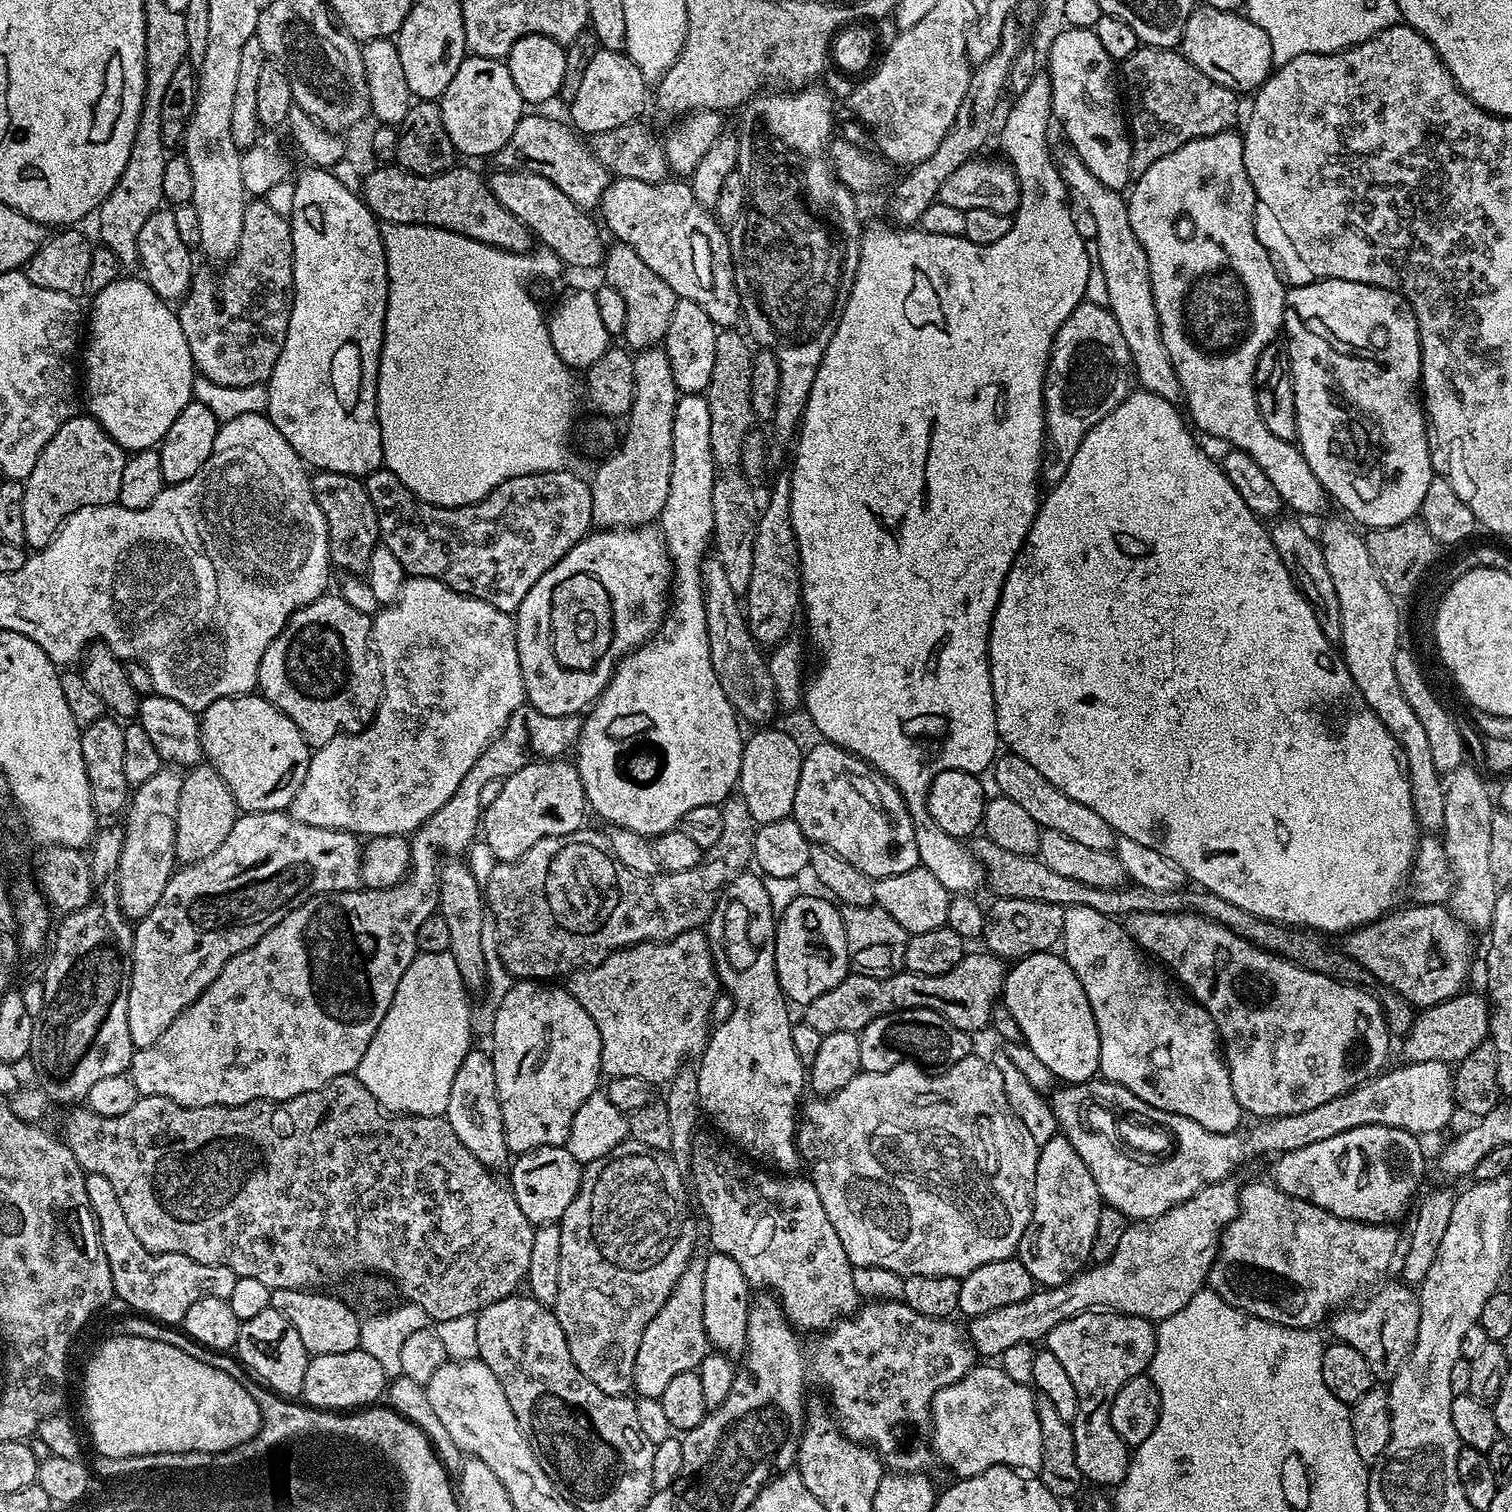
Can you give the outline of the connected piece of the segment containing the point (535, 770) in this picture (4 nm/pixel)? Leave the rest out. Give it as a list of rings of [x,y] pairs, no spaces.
[[[536,758],[526,766],[522,766],[518,774],[504,777],[503,782],[498,798],[487,804],[482,812],[482,839],[488,843],[490,850],[494,850],[497,862],[511,862],[522,858],[522,854],[526,854],[526,850],[530,850],[534,842],[542,842],[542,838],[579,832],[585,827],[584,787],[575,763],[568,761],[567,764],[564,758]]]

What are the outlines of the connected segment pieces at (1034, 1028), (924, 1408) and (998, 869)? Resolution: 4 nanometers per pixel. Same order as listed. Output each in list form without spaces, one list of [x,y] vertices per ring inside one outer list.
[[[1055,951],[1035,952],[1023,957],[1007,969],[1002,1004],[1014,1014],[1023,1043],[1034,1050],[1038,1062],[1065,1085],[1084,1084],[1100,1070],[1100,1039],[1090,1010],[1090,998],[1078,982],[1078,974],[1070,970],[1063,955]]]
[[[899,1299],[888,1300],[885,1302],[868,1302],[856,1309],[851,1316],[841,1318],[823,1333],[820,1340],[820,1349],[816,1352],[816,1372],[820,1375],[820,1380],[828,1384],[832,1391],[832,1404],[836,1407],[835,1419],[838,1427],[845,1436],[848,1436],[858,1444],[870,1445],[873,1452],[884,1462],[885,1469],[893,1472],[924,1472],[928,1463],[933,1463],[934,1453],[930,1447],[932,1438],[932,1398],[942,1386],[950,1386],[958,1382],[965,1374],[974,1367],[974,1348],[970,1343],[969,1337],[963,1331],[960,1332],[952,1325],[951,1319],[931,1320],[906,1306]]]
[[[983,834],[977,835],[972,842],[972,856],[984,868],[987,887],[992,887],[997,897],[1057,904],[1062,909],[1090,906],[1090,910],[1098,910],[1098,914],[1113,918],[1127,918],[1134,912],[1148,912],[1148,900],[1152,892],[1137,884],[1128,882],[1119,888],[1091,888],[1086,886],[1086,882],[1054,874],[1054,870],[1050,870],[1050,866],[1043,864],[1036,856],[1023,856],[1014,854],[1011,850],[1002,850],[1002,846],[990,842]]]

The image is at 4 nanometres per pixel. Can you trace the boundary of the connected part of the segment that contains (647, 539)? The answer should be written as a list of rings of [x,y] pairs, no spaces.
[[[659,527],[625,528],[623,530],[592,530],[584,539],[570,549],[568,555],[558,561],[534,586],[530,594],[522,598],[516,607],[514,623],[516,625],[516,649],[518,662],[522,666],[525,701],[540,716],[563,718],[583,713],[596,703],[603,692],[602,680],[598,676],[588,678],[584,670],[592,664],[594,656],[588,658],[586,652],[600,654],[606,646],[606,640],[617,642],[616,620],[612,617],[612,596],[640,596],[644,592],[644,621],[637,626],[634,636],[643,642],[659,629],[670,600],[670,589],[674,584],[672,562],[668,559],[668,550]]]

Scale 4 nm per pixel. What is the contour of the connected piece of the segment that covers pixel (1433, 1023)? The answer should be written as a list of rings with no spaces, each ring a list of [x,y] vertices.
[[[1468,990],[1452,997],[1451,1000],[1445,1000],[1443,1004],[1423,1009],[1413,1019],[1412,1029],[1408,1031],[1403,1041],[1404,1048],[1408,1051],[1407,1059],[1413,1064],[1443,1060],[1445,1064],[1452,1066],[1462,1058],[1466,1058],[1466,1054],[1474,1050],[1474,1046],[1489,1039],[1490,1004],[1483,995],[1480,996],[1475,996],[1471,990]]]

